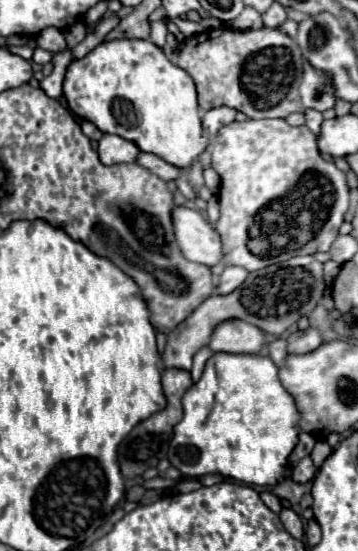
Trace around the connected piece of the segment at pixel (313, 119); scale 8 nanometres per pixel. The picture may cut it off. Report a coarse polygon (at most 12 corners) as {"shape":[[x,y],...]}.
{"shape":[[306,111],[306,127],[320,137],[322,113]]}

